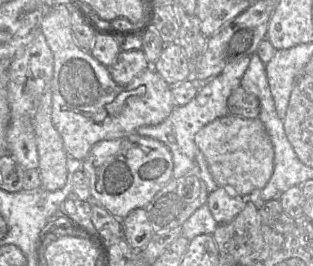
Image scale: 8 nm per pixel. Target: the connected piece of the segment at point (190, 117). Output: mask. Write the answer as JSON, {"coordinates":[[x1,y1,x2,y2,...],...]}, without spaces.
{"coordinates":[[244,56,230,63,219,75,200,84,197,95,186,105,176,105,167,118,157,125,141,126,136,133,151,137,164,143,173,157,173,177,194,174,205,182,208,192,214,191,218,185,212,177,207,161,195,142,195,134,205,125,219,117,229,114,227,100,234,89,241,84,241,79,250,63,250,56]]}

